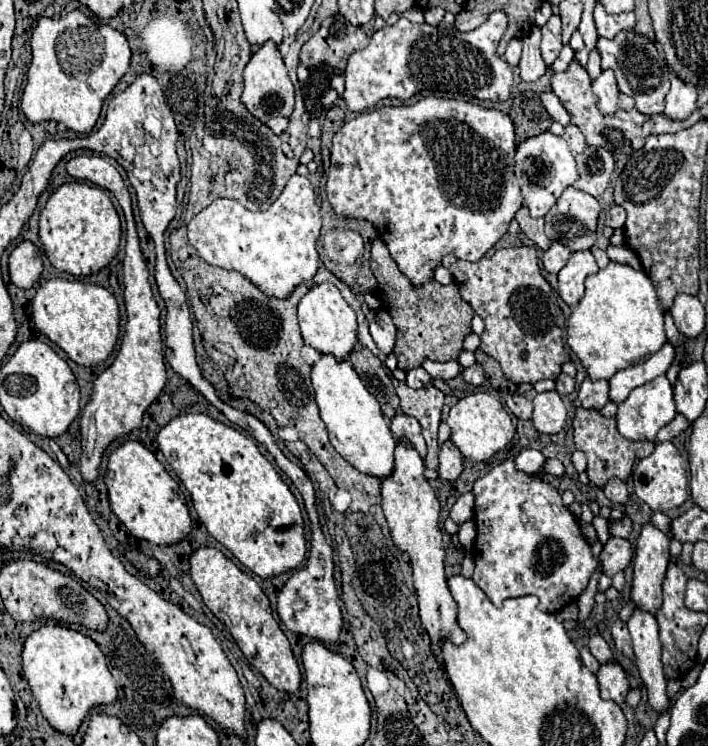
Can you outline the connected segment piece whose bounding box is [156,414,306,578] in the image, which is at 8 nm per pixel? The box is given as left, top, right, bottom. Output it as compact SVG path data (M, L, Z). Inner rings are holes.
M180 414L158 432L156 442L168 466L176 472L176 476L190 492L198 518L206 526L208 534L226 546L246 568L250 568L260 578L270 578L294 570L304 562L306 542L300 506L286 482L282 482L274 466L258 452L256 444L250 438L232 426L212 420L206 414Z

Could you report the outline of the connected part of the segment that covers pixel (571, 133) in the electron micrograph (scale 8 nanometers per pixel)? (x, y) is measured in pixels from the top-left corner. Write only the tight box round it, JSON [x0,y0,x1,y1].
[564,124,586,154]

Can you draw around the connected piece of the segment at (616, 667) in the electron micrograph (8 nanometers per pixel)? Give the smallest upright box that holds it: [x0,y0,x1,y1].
[596,662,630,706]

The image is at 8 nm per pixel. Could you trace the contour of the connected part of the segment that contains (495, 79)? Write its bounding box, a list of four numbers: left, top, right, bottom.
[344,12,512,112]

